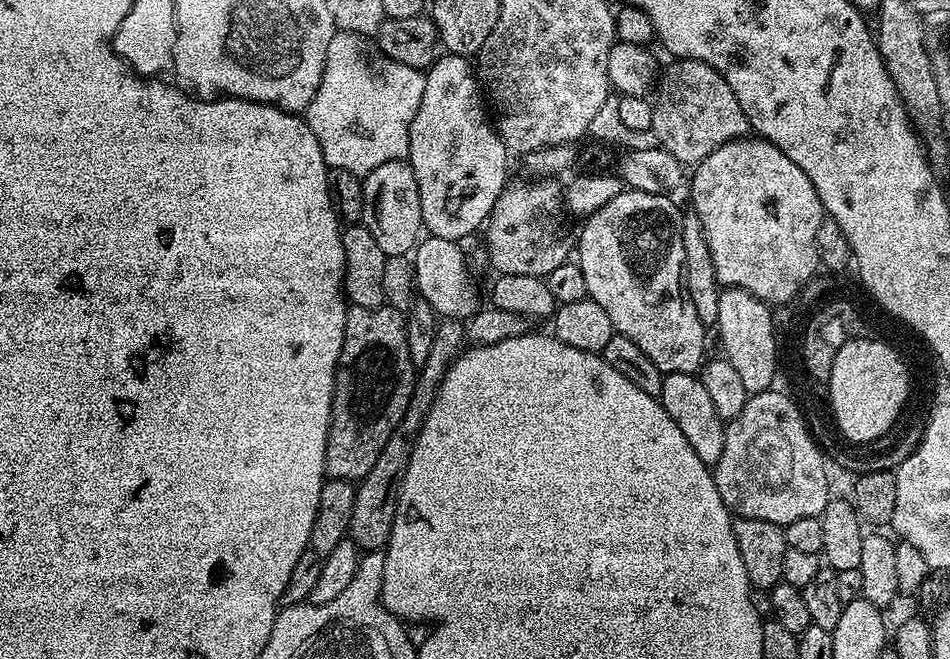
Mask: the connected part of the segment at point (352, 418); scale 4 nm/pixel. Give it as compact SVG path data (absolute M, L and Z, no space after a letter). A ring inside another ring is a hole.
M357 304L349 307L344 341L340 347L340 360L336 363L332 421L326 442L324 471L331 479L359 482L366 474L370 474L374 462L378 462L378 454L382 454L382 446L386 446L390 434L394 434L394 426L402 422L402 414L406 414L417 374L417 369L410 362L410 350L406 342L407 325L405 313L396 308L367 308Z

